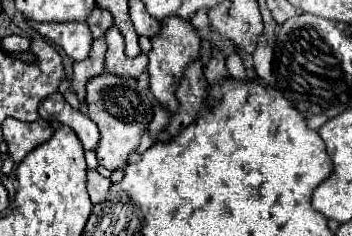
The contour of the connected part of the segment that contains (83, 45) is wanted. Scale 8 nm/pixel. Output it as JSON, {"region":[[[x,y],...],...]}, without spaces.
{"region":[[[28,20],[32,28],[36,28],[44,38],[50,38],[54,44],[58,44],[70,58],[76,62],[86,60],[92,48],[92,36],[88,24],[78,22],[66,22],[66,24],[34,24]]]}

